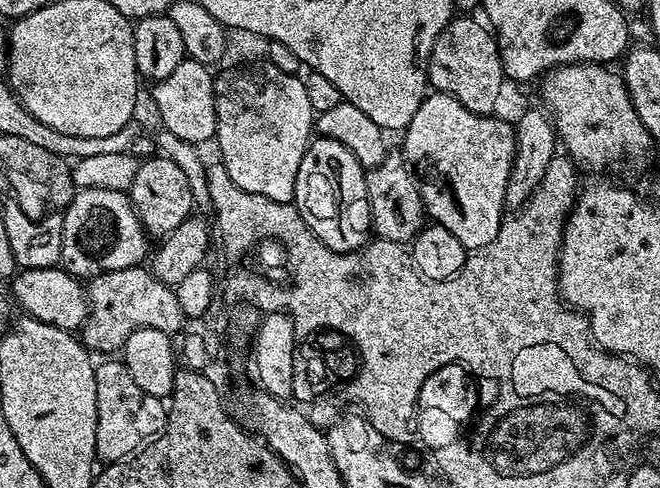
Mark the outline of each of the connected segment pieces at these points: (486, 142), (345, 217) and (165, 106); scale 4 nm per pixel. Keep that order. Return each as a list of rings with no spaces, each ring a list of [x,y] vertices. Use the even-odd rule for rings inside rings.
[[[433,91],[425,95],[414,118],[402,132],[402,137],[404,136],[402,152],[418,177],[425,213],[431,219],[433,216],[436,219],[433,221],[439,227],[450,230],[450,234],[454,234],[454,238],[462,242],[465,250],[475,250],[494,242],[506,216],[504,207],[506,186],[512,163],[516,161],[518,141],[513,125],[499,120],[498,117],[496,114],[479,116],[466,110],[466,106],[462,106],[462,102],[458,102],[453,96]]]
[[[320,136],[309,143],[304,151],[302,166],[298,166],[296,194],[294,203],[306,226],[328,247],[335,252],[358,252],[369,243],[372,232],[372,215],[368,201],[368,177],[366,169],[357,162],[354,154],[342,146],[342,142],[334,142],[330,138]]]
[[[186,58],[170,74],[170,78],[155,81],[152,100],[156,103],[156,112],[160,115],[163,130],[195,146],[213,139],[216,135],[216,85],[209,65],[200,64]]]

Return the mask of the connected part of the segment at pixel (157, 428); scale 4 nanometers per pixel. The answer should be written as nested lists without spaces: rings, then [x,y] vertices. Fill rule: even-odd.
[[[104,358],[96,364],[96,389],[98,390],[98,426],[96,427],[96,454],[101,461],[119,462],[140,451],[153,436],[160,435],[166,419],[166,404],[161,397],[146,394],[134,378],[130,378],[130,370],[126,370],[123,359]]]

